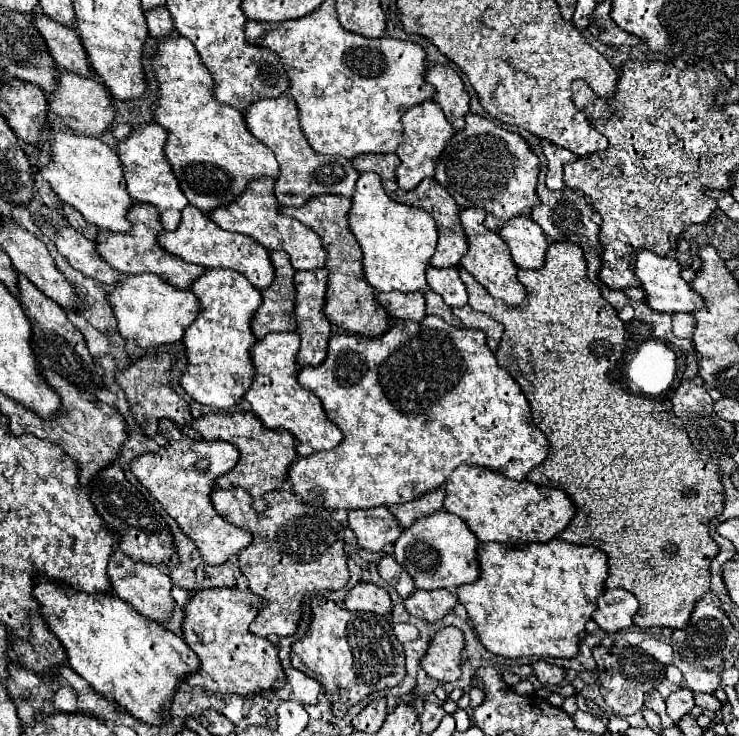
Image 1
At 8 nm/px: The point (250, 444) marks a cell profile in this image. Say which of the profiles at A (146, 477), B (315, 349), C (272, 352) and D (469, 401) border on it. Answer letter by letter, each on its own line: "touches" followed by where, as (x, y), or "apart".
A: touches (237, 451)
B: apart
C: touches (274, 428)
D: touches (290, 467)

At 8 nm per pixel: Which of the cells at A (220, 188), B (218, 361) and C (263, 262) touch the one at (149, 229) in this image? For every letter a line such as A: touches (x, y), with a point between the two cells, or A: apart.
A: apart
B: touches (197, 278)
C: touches (175, 254)

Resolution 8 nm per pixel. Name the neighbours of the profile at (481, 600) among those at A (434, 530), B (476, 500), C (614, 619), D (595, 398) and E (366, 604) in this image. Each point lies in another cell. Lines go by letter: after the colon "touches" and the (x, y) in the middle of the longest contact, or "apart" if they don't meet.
A: touches (480, 570)
B: touches (517, 546)
C: touches (596, 603)
D: touches (592, 546)
E: apart

